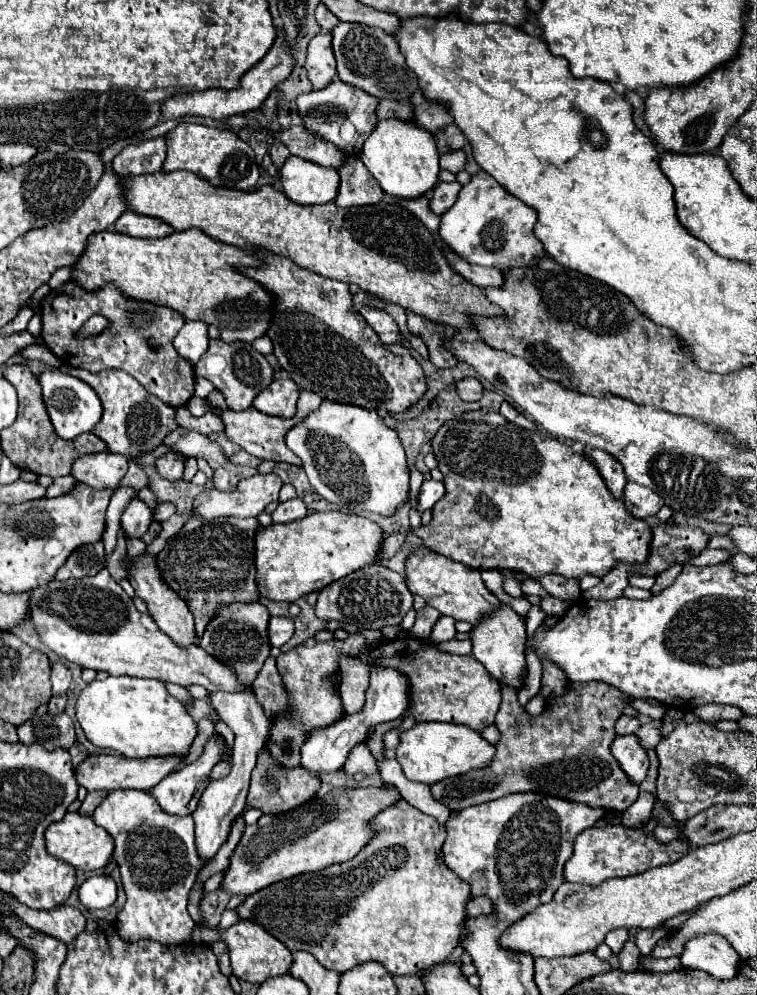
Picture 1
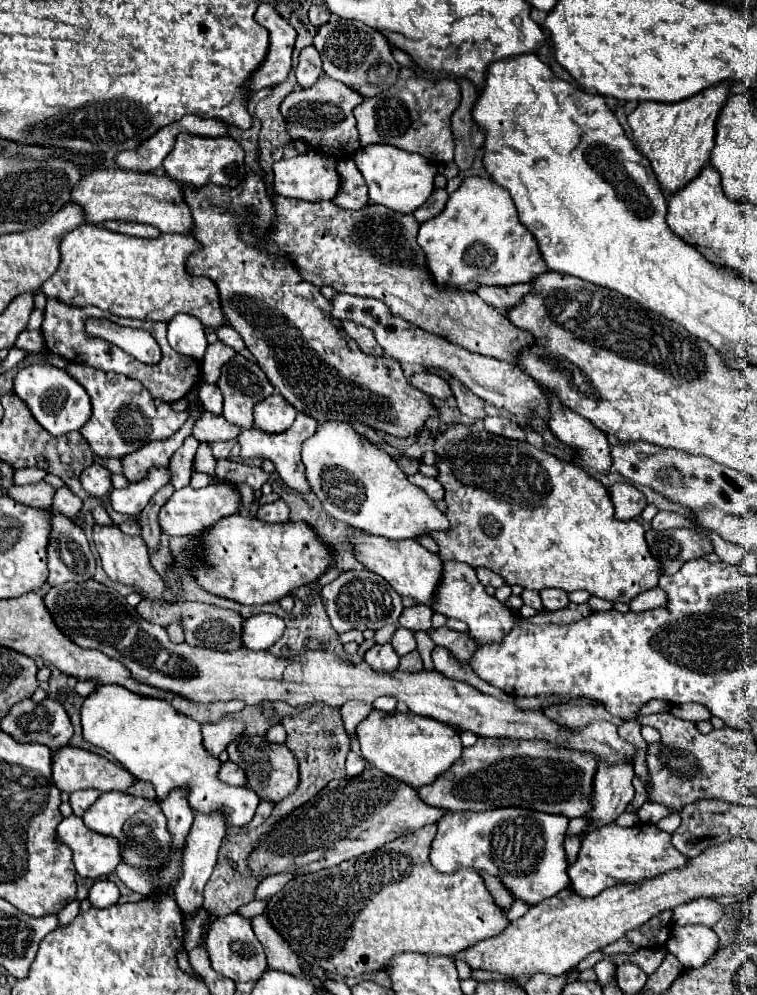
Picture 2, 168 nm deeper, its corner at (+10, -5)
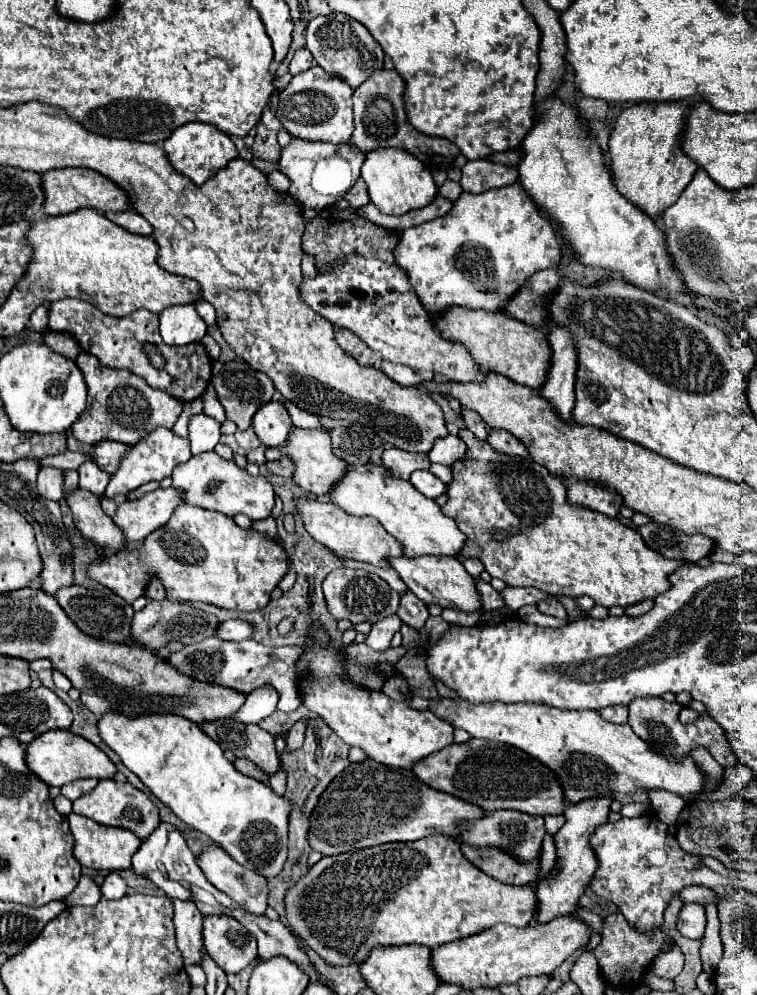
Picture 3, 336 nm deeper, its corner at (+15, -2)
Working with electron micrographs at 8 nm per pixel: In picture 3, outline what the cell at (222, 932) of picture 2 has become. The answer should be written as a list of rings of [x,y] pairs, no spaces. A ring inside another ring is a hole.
[[[205,917],[203,945],[225,973],[239,973],[257,957],[257,939],[233,917]]]

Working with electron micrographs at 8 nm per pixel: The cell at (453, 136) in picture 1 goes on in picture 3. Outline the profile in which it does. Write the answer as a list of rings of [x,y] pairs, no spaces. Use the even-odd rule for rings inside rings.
[[[387,69],[373,73],[373,77],[369,77],[369,81],[359,85],[353,93],[355,131],[349,139],[349,143],[355,145],[357,149],[361,149],[363,153],[369,153],[369,151],[381,149],[381,147],[399,147],[399,149],[405,149],[411,155],[415,155],[429,169],[451,165],[455,161],[455,157],[459,155],[459,149],[441,137],[429,137],[429,135],[417,133],[417,129],[407,121],[407,115],[403,109],[403,91],[405,91],[405,83],[399,77],[399,73],[387,71]]]

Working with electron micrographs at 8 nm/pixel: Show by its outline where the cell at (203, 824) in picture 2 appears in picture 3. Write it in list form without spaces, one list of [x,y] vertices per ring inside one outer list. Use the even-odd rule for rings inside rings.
[[[173,901],[175,907],[175,933],[177,933],[177,947],[183,955],[183,963],[187,965],[201,965],[203,953],[203,937],[201,937],[201,911],[191,901]]]

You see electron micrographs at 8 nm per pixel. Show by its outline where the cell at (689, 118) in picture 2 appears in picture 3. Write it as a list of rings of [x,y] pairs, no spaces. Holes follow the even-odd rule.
[[[637,103],[625,109],[615,123],[609,141],[611,177],[617,191],[649,217],[659,219],[671,207],[697,171],[697,163],[681,151],[687,103]]]

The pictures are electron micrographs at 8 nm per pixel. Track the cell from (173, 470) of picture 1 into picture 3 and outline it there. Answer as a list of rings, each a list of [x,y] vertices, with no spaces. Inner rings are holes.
[[[97,441],[97,445],[93,445],[87,455],[103,471],[107,471],[109,475],[113,475],[117,471],[117,465],[119,465],[121,457],[127,453],[125,449],[127,449],[127,445],[121,445],[117,441]]]

